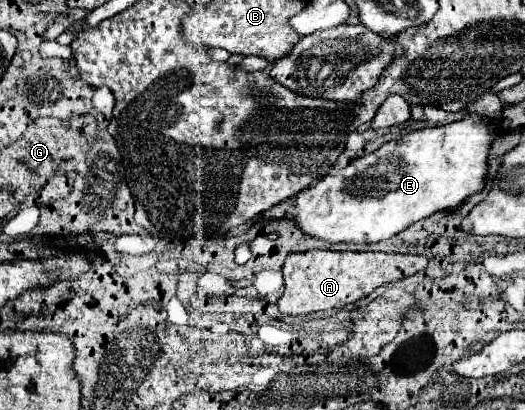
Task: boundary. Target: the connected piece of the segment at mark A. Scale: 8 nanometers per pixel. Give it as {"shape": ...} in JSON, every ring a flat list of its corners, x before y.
{"shape":[[310,249,302,253,292,253,284,261,284,281,286,289,276,301,280,313,284,315,306,315,314,311,340,309,346,307,374,289,388,285,392,281,410,277,428,265,424,255,400,255,400,253,358,253,358,251,320,251]]}

